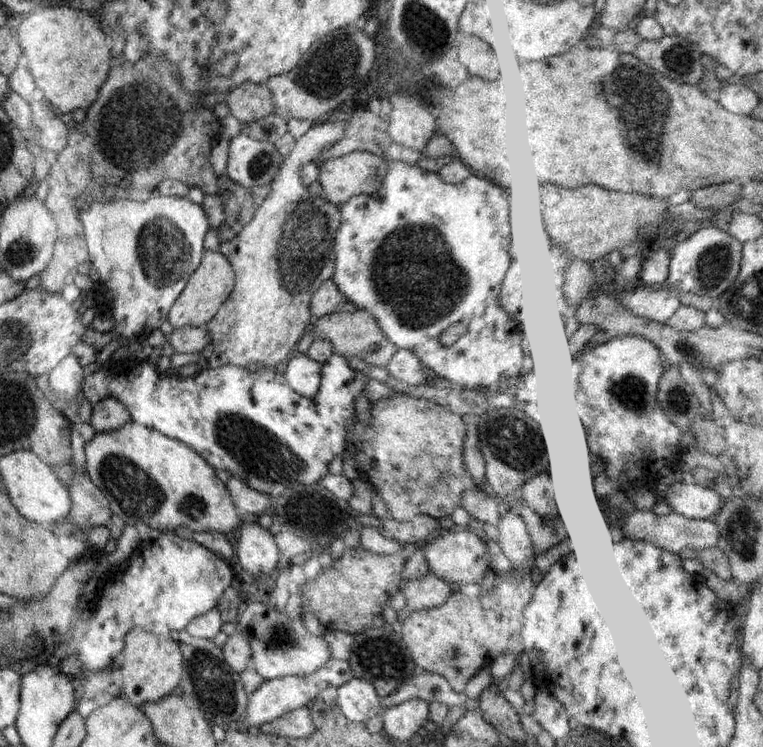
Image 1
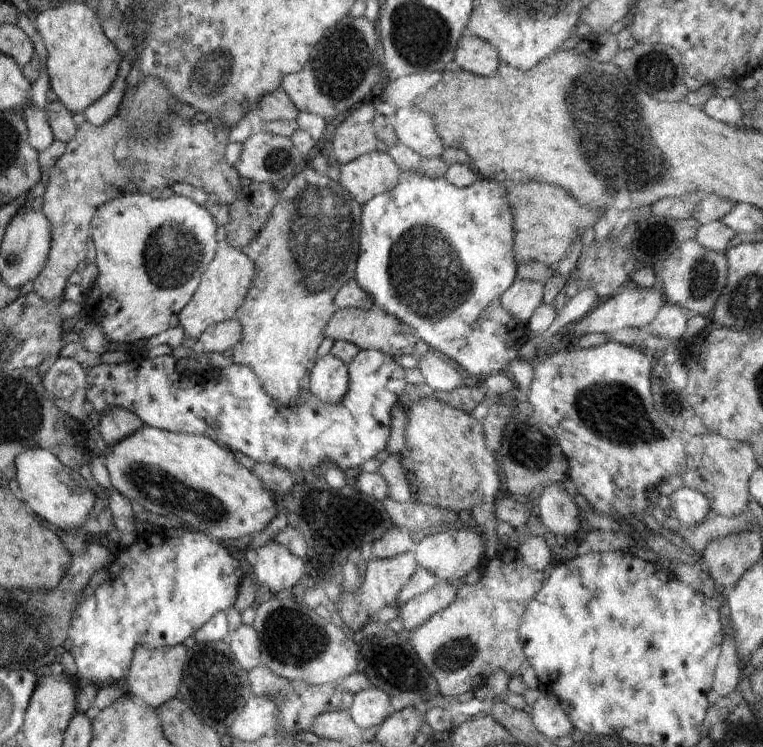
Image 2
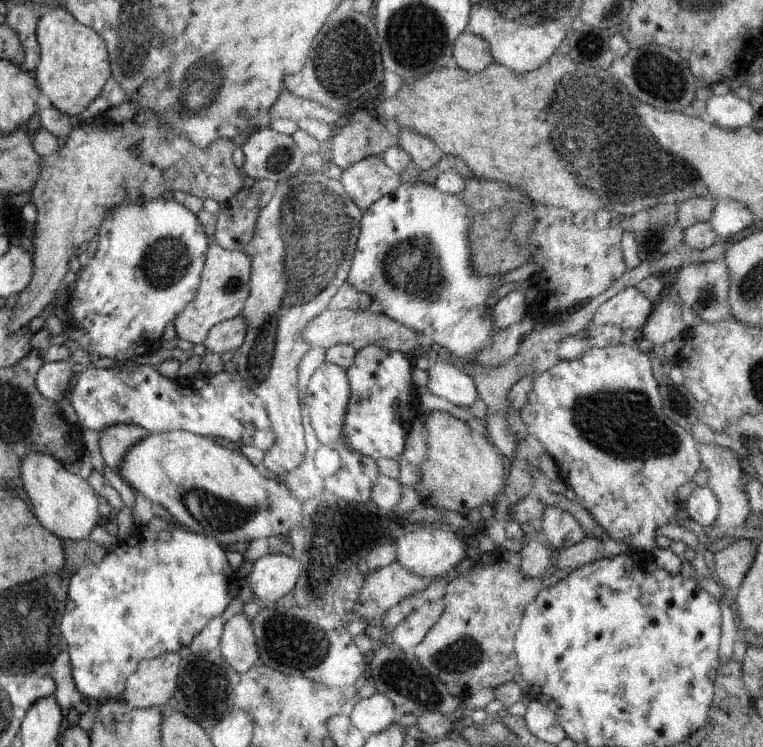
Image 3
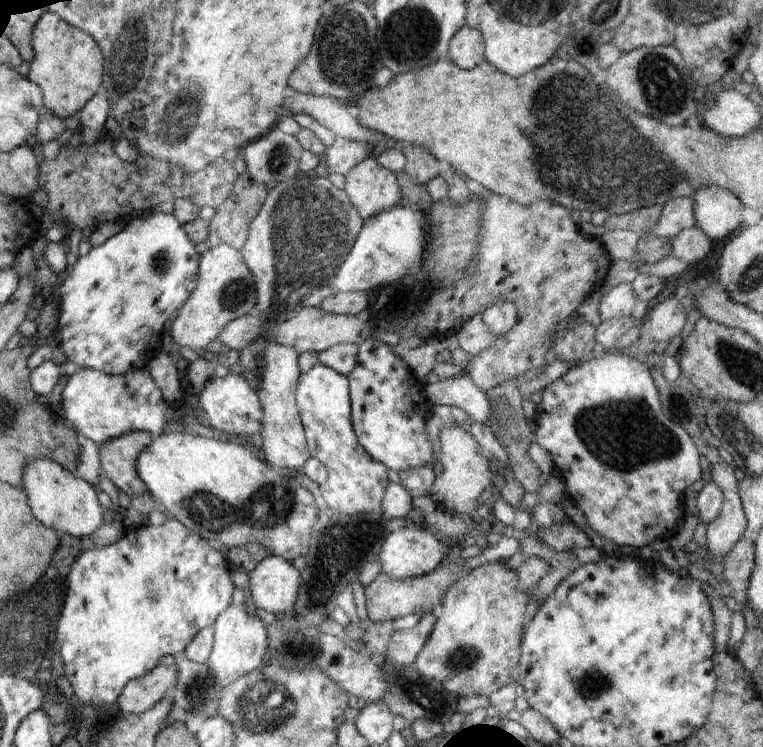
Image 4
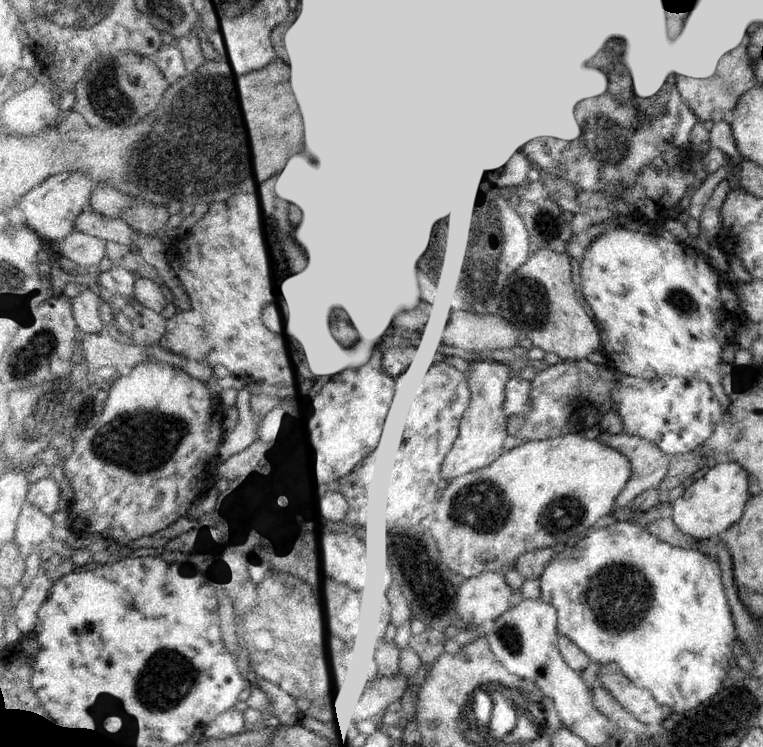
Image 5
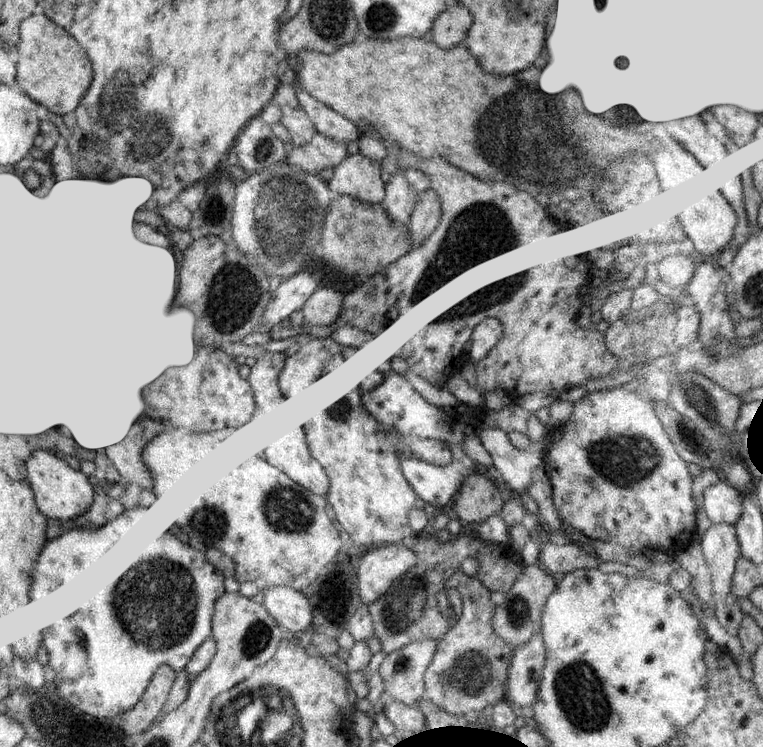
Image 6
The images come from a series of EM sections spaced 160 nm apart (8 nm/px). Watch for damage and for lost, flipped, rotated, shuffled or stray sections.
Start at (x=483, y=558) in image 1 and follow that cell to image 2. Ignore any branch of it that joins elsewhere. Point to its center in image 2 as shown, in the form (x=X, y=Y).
(x=450, y=555)

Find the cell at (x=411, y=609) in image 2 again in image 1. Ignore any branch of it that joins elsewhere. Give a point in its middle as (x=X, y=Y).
(x=431, y=592)

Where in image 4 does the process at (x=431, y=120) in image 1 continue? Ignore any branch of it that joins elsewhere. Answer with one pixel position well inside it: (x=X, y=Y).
(x=421, y=167)

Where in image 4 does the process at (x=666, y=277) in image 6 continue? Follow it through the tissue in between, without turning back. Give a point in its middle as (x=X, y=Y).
(x=692, y=245)

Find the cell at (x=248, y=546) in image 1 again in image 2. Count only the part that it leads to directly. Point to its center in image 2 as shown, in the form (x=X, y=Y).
(x=277, y=568)

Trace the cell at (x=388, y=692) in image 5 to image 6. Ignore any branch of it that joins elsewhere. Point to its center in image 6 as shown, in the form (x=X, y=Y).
(x=406, y=718)

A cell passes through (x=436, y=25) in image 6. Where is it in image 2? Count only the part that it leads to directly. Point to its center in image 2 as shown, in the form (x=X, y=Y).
(x=474, y=55)

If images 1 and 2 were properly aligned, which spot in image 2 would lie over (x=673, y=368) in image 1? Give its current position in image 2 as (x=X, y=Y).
(x=655, y=372)

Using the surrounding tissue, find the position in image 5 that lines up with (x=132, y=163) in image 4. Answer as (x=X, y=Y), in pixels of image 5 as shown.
(x=637, y=167)

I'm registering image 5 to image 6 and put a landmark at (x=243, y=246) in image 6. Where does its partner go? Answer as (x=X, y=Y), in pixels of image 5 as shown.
(x=516, y=259)

